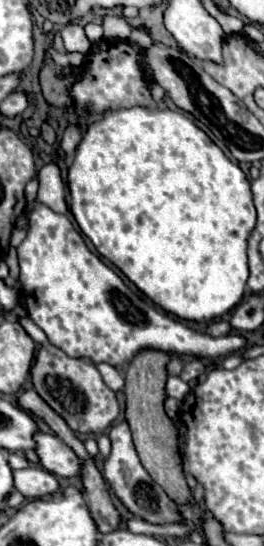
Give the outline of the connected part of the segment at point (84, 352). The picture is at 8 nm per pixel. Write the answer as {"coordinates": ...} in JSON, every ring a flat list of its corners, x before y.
{"coordinates":[[33,202,31,208,33,210,29,218,29,232,25,240,17,246,19,268,21,268,19,280,23,284,21,298,29,310,29,318,47,334,49,342,61,348,67,356,71,358,87,356,95,362,107,362,119,368,123,364,129,364,135,358,135,352,141,352,143,348,155,348,179,356,217,358,217,356,239,352,247,344,247,340,239,334,227,334,219,338,199,334,193,328,173,320,163,310,157,310,157,306,153,306,151,302,135,294,131,288,127,288,125,282,87,248,85,240,73,228,67,216,57,214,39,202]]}

